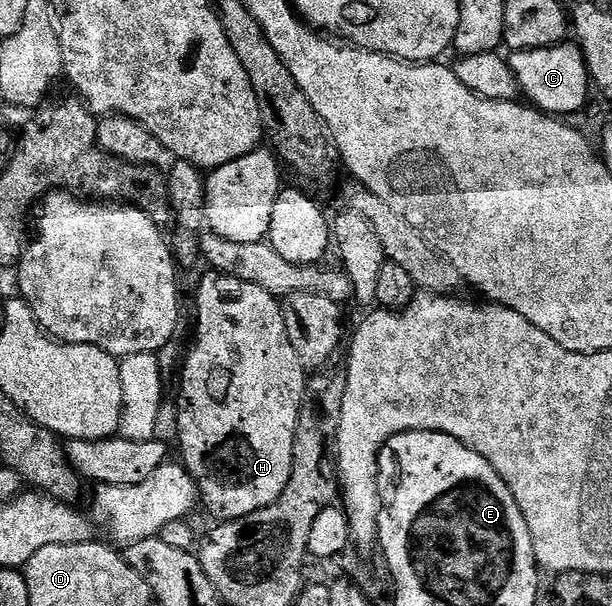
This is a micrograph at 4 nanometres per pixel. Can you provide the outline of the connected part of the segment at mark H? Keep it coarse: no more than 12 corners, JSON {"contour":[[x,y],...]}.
{"contour":[[209,272],[180,461],[214,519],[291,480],[307,371],[281,303]]}

